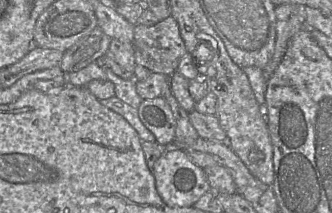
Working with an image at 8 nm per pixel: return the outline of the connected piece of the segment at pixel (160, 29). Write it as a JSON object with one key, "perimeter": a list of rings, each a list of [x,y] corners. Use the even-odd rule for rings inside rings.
{"perimeter":[[[170,16],[152,26],[137,24],[134,27],[133,47],[136,64],[152,73],[172,76],[177,71],[180,61],[188,54],[178,22]]]}

